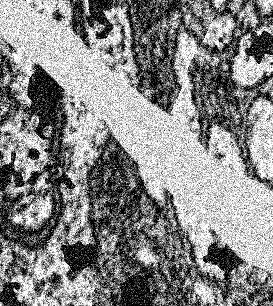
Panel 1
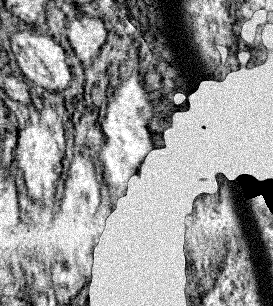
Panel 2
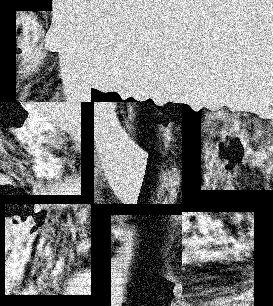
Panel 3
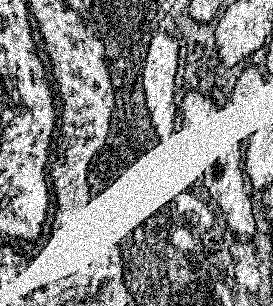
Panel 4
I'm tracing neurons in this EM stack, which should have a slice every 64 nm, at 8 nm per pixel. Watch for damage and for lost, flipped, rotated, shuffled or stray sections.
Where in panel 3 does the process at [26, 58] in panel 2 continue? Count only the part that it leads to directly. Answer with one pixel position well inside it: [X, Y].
[31, 35]

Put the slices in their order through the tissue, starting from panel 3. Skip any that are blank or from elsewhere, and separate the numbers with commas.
3, 4, 1, 2

